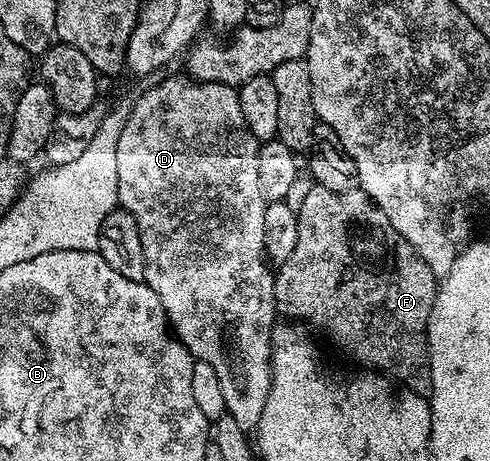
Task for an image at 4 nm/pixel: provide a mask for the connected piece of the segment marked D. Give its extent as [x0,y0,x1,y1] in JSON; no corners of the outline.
[118,75,278,430]

